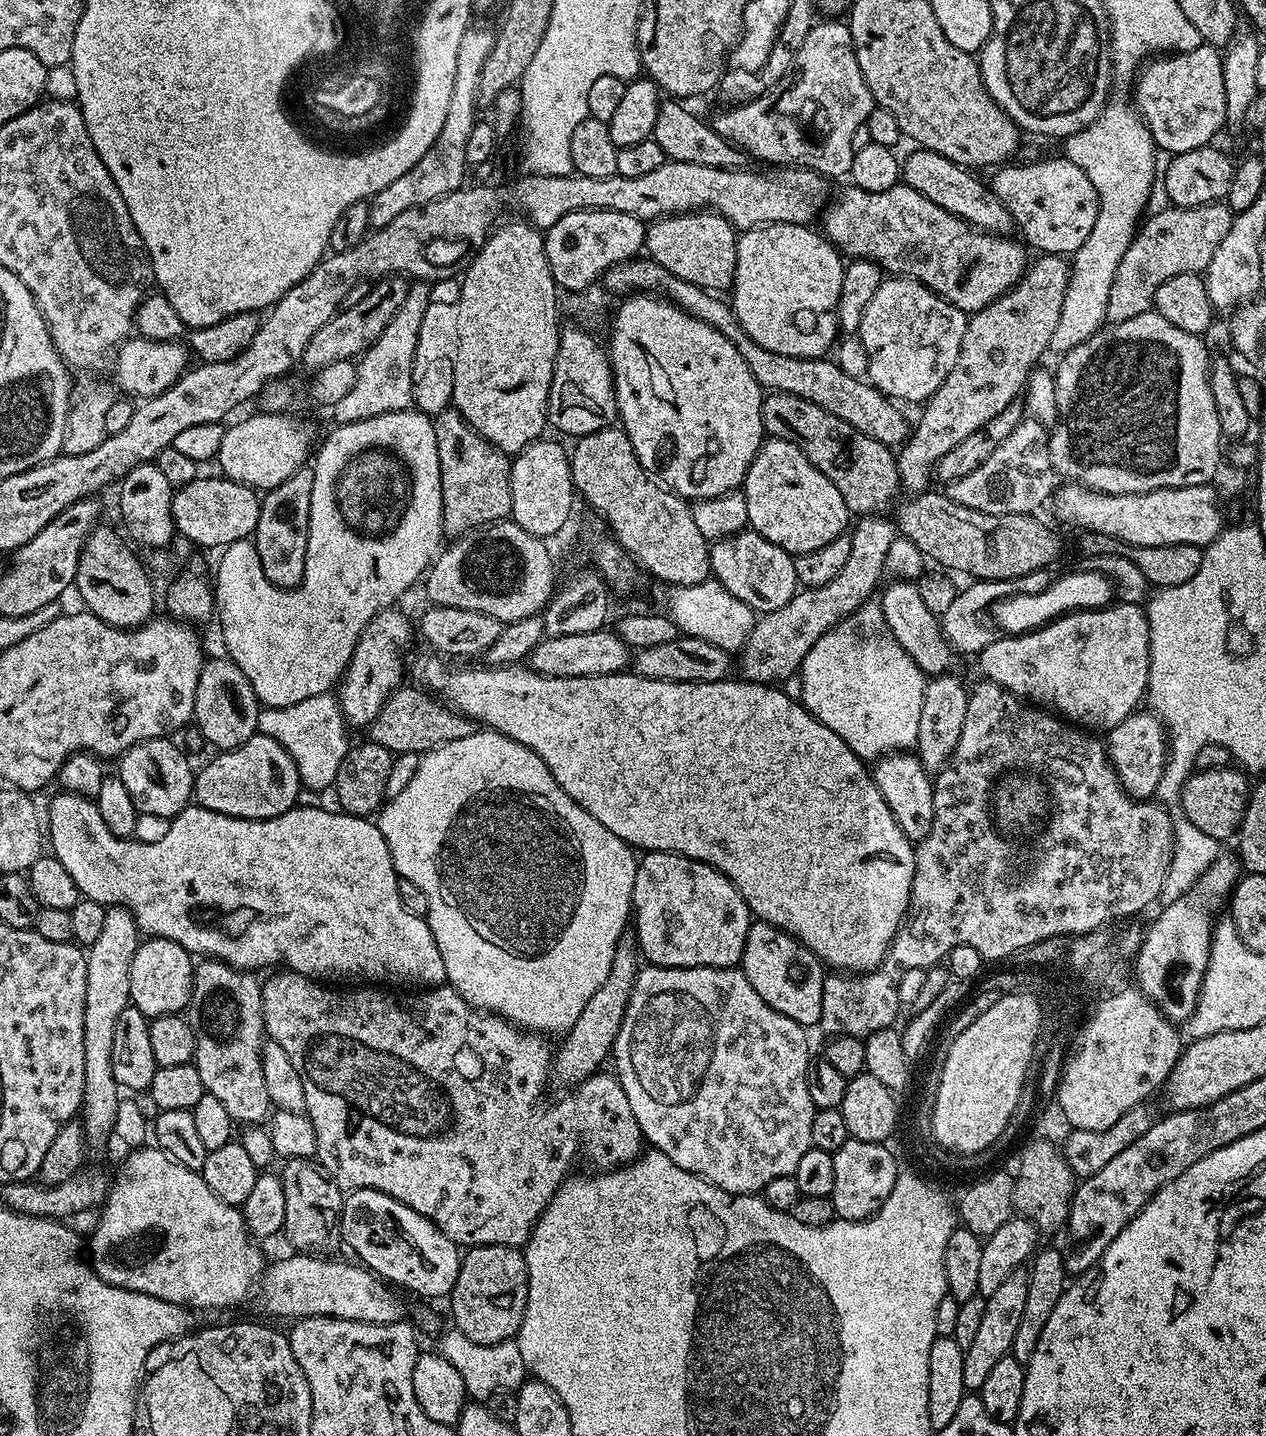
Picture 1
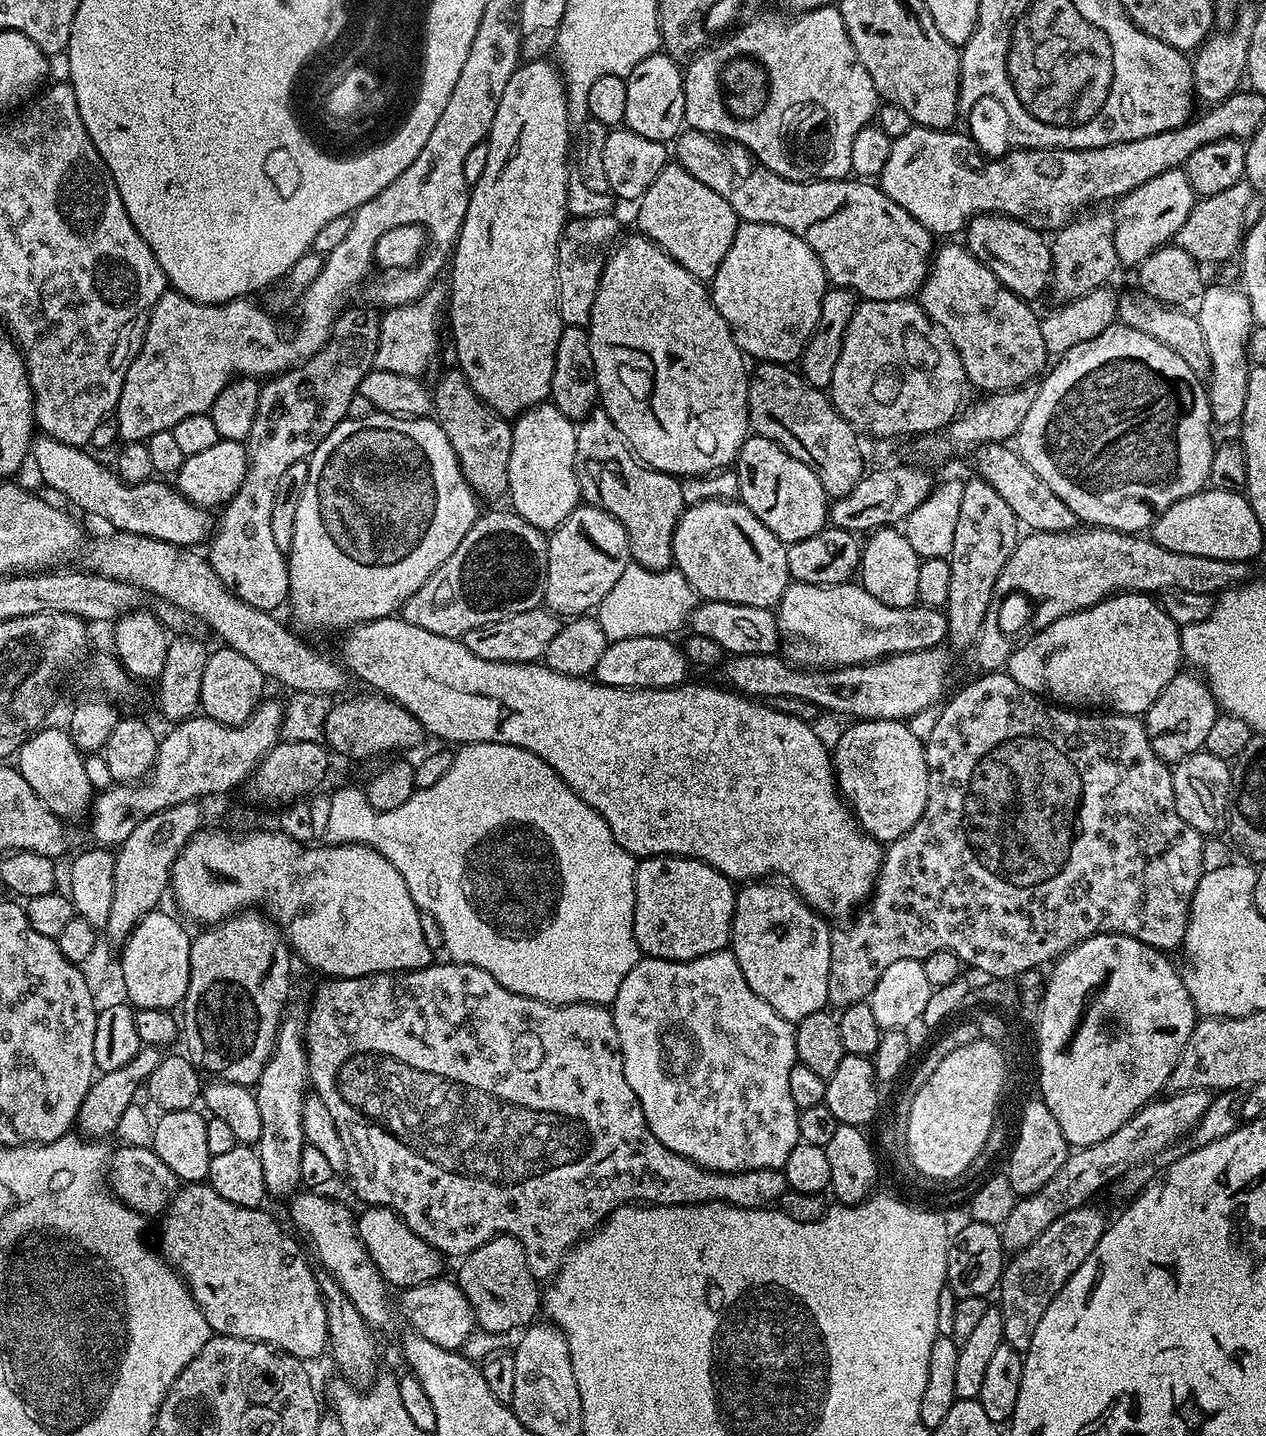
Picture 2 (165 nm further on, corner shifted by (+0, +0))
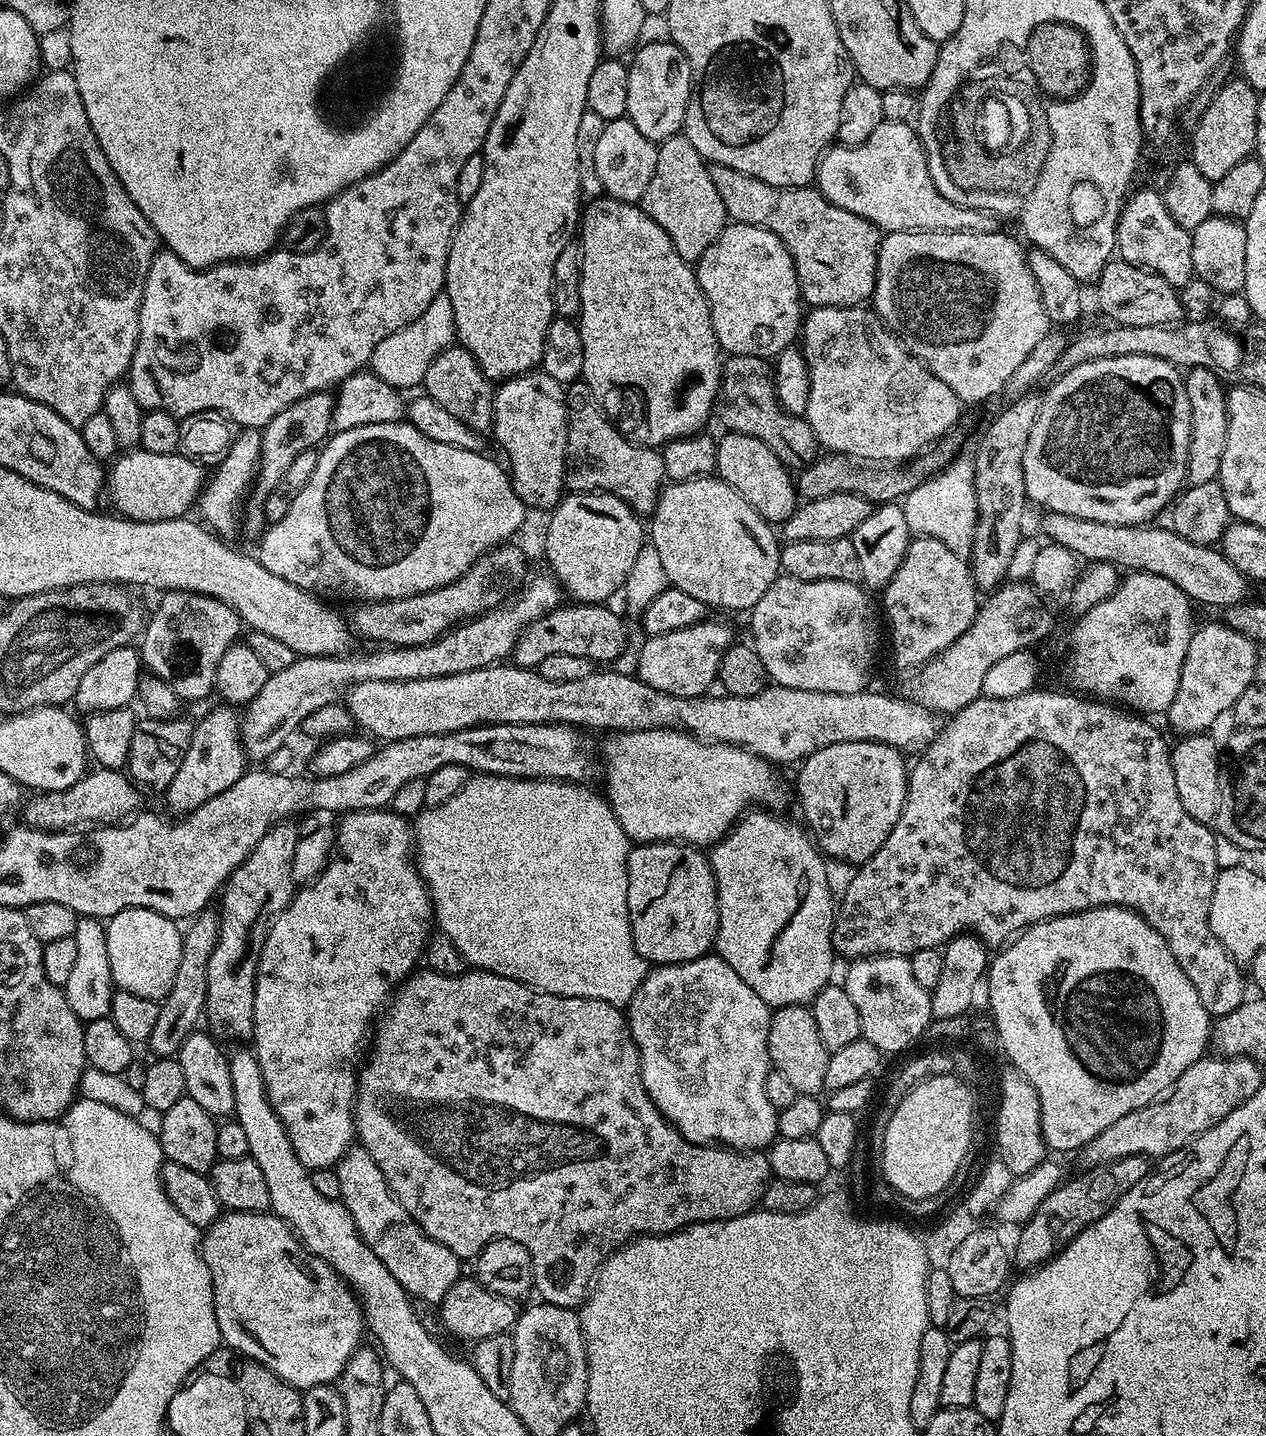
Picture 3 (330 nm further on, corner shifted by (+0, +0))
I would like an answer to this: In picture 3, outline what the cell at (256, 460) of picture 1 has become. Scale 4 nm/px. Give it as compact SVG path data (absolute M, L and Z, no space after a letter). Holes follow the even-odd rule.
M128 450L117 455L111 461L110 471L106 476L106 496L112 499L112 504L121 517L130 520L149 520L158 522L159 520L179 520L187 517L190 510L197 507L200 499L200 492L204 488L206 481L205 465L194 462L190 458L179 455L176 452L170 454L150 454L143 450Z

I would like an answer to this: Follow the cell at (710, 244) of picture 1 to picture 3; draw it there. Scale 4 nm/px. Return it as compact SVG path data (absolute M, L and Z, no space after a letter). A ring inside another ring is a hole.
M683 134L659 141L658 166L654 166L654 178L650 178L650 186L646 186L646 194L640 199L639 205L651 220L658 222L658 226L666 230L666 238L674 242L674 250L678 250L678 254L689 262L699 262L702 254L706 254L706 250L712 248L712 243L716 241L718 234L722 234L722 230L729 223L726 206L722 206L722 198L710 178L709 165L702 158L702 154L694 150L690 138L686 138Z

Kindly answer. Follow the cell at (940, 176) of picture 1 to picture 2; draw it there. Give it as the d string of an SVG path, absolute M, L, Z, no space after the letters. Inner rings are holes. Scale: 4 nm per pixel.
M975 216L968 223L966 229L966 247L969 252L974 254L974 258L978 258L978 262L982 262L991 272L996 275L998 282L1002 282L1002 286L1006 286L1015 296L1029 302L1036 302L1040 295L1047 293L1050 288L1052 278L1052 252L1049 248L1049 241L1046 239L1045 233L1039 232L1036 228L1026 226L1022 222L1018 222L1009 216Z

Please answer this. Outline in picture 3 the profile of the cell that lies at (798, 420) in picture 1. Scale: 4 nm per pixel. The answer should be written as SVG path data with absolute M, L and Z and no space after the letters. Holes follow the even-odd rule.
M728 356L722 364L722 403L718 408L718 420L720 416L727 431L766 442L789 469L799 470L817 459L816 435L804 416L791 416L780 407L772 370L773 365L763 356Z

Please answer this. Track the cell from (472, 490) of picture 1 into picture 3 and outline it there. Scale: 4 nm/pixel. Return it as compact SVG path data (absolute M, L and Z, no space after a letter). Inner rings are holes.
M453 346L442 350L442 354L438 354L434 362L430 362L430 370L426 370L422 388L430 398L434 398L434 402L438 402L438 406L444 407L449 414L454 414L454 418L458 418L475 432L484 434L491 429L494 384L486 378L486 374L482 374L474 354L470 354L466 349Z

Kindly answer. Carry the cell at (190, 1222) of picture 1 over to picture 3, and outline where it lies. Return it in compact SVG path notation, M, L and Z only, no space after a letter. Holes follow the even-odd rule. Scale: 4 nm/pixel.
M225 1211L203 1233L202 1251L210 1266L220 1339L229 1349L256 1360L299 1390L339 1381L354 1350L361 1347L360 1335L366 1332L361 1301L343 1276L309 1252L271 1211Z

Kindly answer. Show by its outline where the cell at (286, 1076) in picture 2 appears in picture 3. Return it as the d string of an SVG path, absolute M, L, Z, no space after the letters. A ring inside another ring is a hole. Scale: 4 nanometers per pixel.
M377 810L375 812L346 812L339 817L339 820L340 833L338 831L335 833L334 855L329 859L327 866L322 869L315 880L303 885L279 914L272 917L266 929L264 944L260 948L260 961L256 967L256 985L254 986L251 1043L254 1045L258 1066L262 1070L264 1089L270 1106L276 1111L276 1117L284 1124L294 1154L298 1154L298 1162L302 1162L302 1166L306 1166L309 1170L335 1168L336 1163L343 1156L347 1156L348 1149L353 1147L356 1136L354 1101L358 1065L365 1059L369 1051L370 1037L374 1032L374 1021L385 1011L396 989L413 972L417 971L422 960L424 945L430 935L428 923L431 925L434 920L432 898L428 895L428 887L425 886L424 879L420 876L420 869L414 863L414 828L409 817L400 816L391 810Z

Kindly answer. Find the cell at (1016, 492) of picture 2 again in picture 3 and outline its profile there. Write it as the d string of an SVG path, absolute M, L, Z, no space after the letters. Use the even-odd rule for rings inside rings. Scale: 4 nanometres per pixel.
M1045 513L1042 520L1042 530L1051 543L1065 546L1083 561L1089 563L1113 564L1117 568L1126 567L1129 571L1139 571L1158 574L1159 577L1169 578L1188 598L1195 603L1202 602L1210 606L1225 608L1245 601L1248 595L1250 582L1241 574L1236 566L1230 562L1217 547L1190 542L1182 538L1171 527L1158 527L1158 524L1127 525L1094 522L1092 519L1074 518L1072 515Z

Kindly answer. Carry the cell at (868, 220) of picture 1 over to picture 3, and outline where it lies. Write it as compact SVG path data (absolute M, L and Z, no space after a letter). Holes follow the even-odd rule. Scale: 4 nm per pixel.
M721 164L711 165L710 178L722 198L722 206L726 206L729 221L770 230L786 246L788 258L794 262L798 296L805 305L855 308L871 301L882 239L876 225L842 206L834 206L815 186L770 186Z

